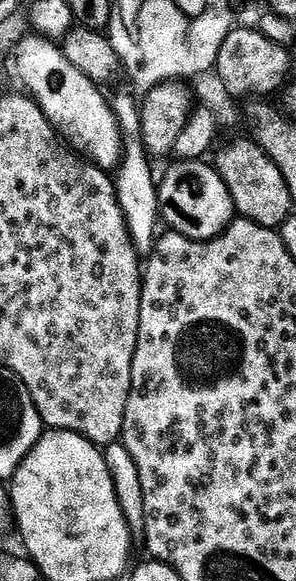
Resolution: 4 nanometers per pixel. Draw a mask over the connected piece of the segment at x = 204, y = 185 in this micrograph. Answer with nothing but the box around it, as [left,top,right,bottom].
[157,159,235,241]

